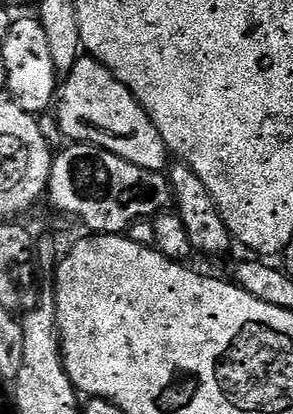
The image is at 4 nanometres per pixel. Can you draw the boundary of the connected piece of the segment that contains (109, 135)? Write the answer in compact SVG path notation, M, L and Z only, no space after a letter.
M82 57L75 69L64 76L55 103L55 118L66 140L102 147L131 161L131 165L139 165L139 169L165 171L170 166L171 152L143 105L98 59Z

